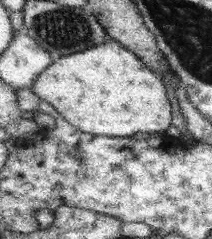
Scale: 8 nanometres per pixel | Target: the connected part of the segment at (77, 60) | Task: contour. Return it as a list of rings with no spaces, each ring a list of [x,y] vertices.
[[[109,40],[94,49],[74,53],[68,57],[56,58],[55,62],[37,77],[31,87],[40,99],[51,103],[54,108],[78,129],[94,135],[130,137],[136,135],[159,135],[172,127],[172,103],[168,89],[160,73],[150,69],[133,50],[119,41]]]

